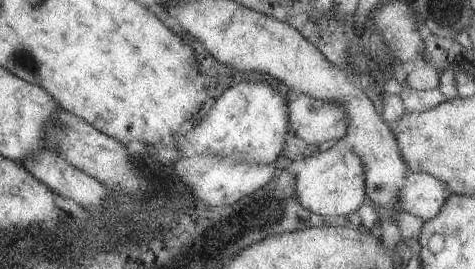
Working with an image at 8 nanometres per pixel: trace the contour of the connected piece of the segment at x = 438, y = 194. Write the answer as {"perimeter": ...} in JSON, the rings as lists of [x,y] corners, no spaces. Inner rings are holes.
{"perimeter":[[[407,170],[405,183],[398,189],[398,209],[428,221],[440,211],[450,194],[448,187],[435,177]]]}

